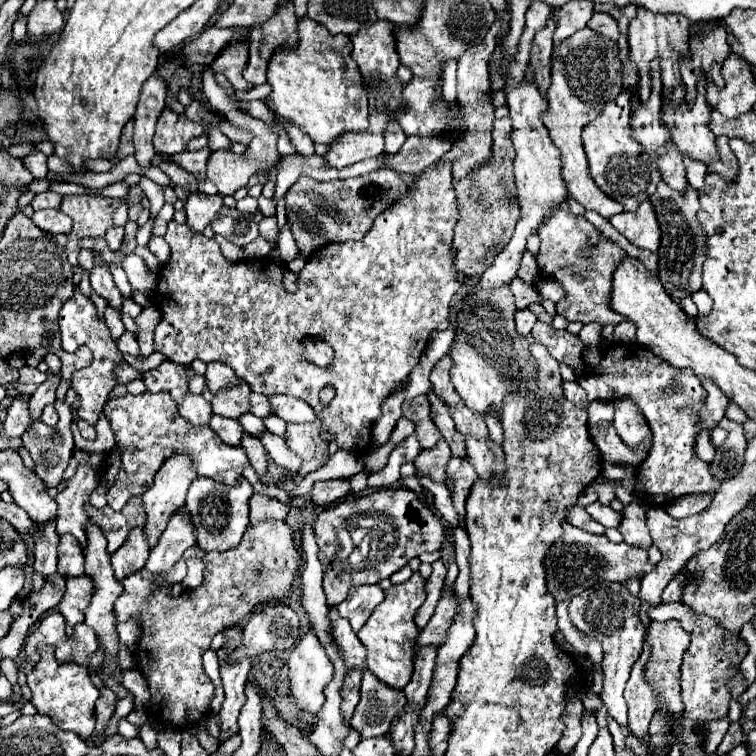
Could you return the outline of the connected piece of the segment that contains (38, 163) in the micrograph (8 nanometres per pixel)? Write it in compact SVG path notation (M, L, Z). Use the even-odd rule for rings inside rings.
M35 151L33 154L28 155L22 158L24 165L35 179L43 179L47 176L48 167L47 167L47 157L40 151Z

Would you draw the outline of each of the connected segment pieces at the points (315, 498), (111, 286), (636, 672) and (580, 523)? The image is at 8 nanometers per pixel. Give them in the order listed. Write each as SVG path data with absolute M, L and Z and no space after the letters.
M344 478L316 482L314 488L312 488L312 492L310 492L310 500L316 506L328 506L328 504L344 498L348 492L350 492L350 484Z
M92 250L92 252L96 254L96 264L94 264L94 268L90 270L90 284L92 284L92 288L94 288L100 296L106 298L106 302L108 302L110 306L114 306L114 308L120 310L120 308L122 308L122 294L120 294L120 290L116 288L116 284L114 284L114 280L112 280L110 268L108 268L108 264L104 262L100 250Z
M644 646L644 652L632 666L630 680L624 690L624 698L628 704L628 726L638 736L644 736L648 732L650 720L656 712L656 700L654 700L652 686L644 678L646 662L648 662L648 648Z
M574 504L572 508L568 508L568 522L572 522L576 528L582 528L586 532L592 534L604 534L604 526L600 522L596 522L584 508L580 508L578 504Z

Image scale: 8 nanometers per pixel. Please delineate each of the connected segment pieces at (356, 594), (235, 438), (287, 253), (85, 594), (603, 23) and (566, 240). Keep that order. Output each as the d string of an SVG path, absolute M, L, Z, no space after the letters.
M378 584L376 586L356 586L348 594L348 600L344 600L338 606L338 612L340 616L350 620L354 630L358 630L360 626L366 624L366 620L370 618L370 614L382 600L384 600L384 592Z
M212 414L212 420L210 420L208 426L210 426L226 444L230 444L230 446L240 446L244 428L240 426L238 420L232 420L232 418L224 418L224 416Z
M288 222L282 226L278 250L280 250L280 258L284 262L290 262L290 260L294 260L298 256L298 246L296 246L296 240L292 236L292 230L290 230L290 224Z
M68 576L66 580L66 592L62 602L58 604L58 610L66 618L66 630L68 634L72 628L80 622L84 622L84 610L90 604L94 584L88 576Z
M596 12L596 14L590 18L588 28L596 30L598 34L602 34L602 36L606 36L606 38L610 38L610 40L618 40L618 24L616 24L616 20L612 20L608 14Z
M558 210L550 220L540 228L540 254L538 264L546 276L558 280L566 290L566 298L556 304L560 316L568 322L598 322L602 326L618 324L624 320L618 312L610 310L610 284L616 264L624 260L624 250L612 240L604 238L586 218L574 216L568 210Z

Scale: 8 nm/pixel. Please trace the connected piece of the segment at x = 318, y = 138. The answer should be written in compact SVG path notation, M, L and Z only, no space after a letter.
M310 18L300 20L298 32L298 48L280 48L270 60L270 108L280 118L300 126L318 144L332 144L348 132L364 132L368 128L368 96L362 86L360 70L350 56L350 36L332 36L324 26L314 24Z

